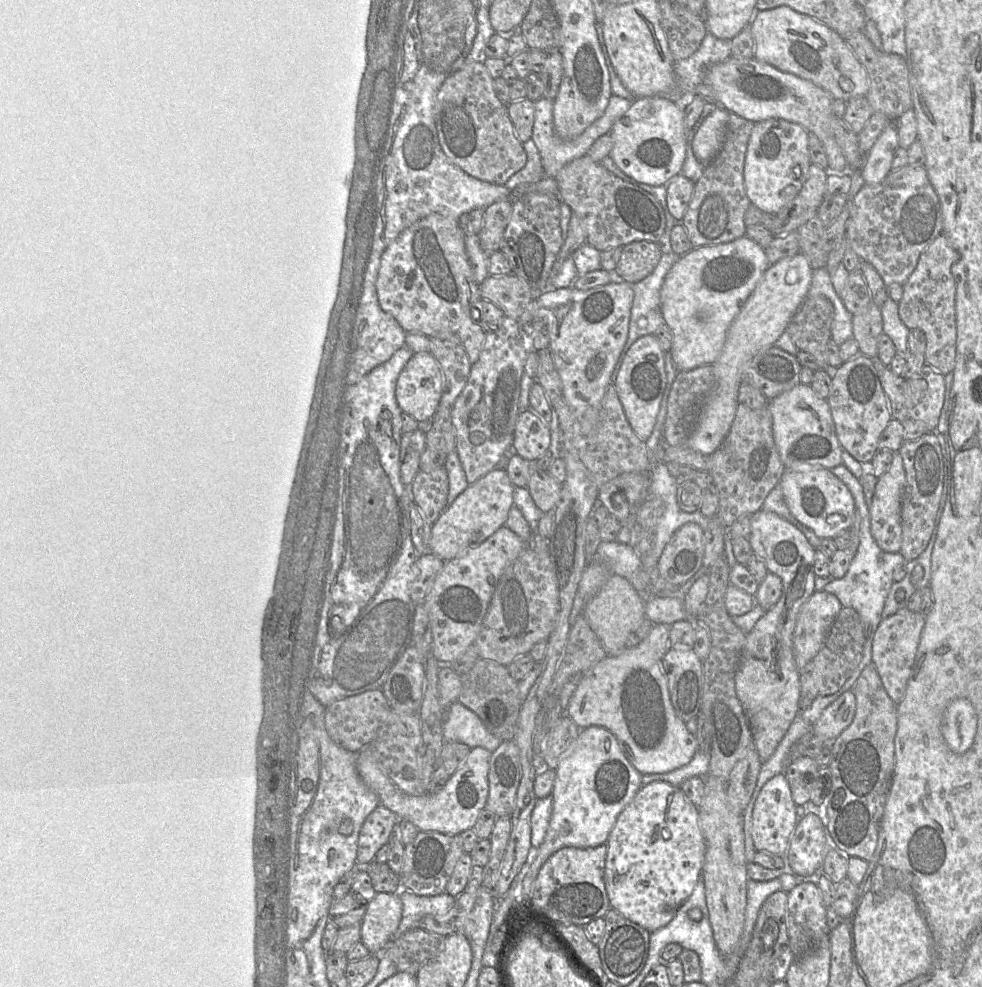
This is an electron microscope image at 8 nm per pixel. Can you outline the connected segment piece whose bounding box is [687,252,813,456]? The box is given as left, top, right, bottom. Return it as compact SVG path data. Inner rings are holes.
M801 253L780 259L767 267L762 279L732 322L723 348L712 365L713 390L704 405L698 425L687 446L710 456L726 437L738 406L738 389L742 383L744 366L761 350L775 345L796 313L810 287L812 271L807 258Z

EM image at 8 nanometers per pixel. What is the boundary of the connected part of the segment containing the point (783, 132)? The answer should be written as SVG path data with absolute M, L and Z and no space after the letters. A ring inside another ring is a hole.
M770 118L755 123L747 144L743 181L751 203L763 213L777 214L800 192L811 165L808 131L798 123Z

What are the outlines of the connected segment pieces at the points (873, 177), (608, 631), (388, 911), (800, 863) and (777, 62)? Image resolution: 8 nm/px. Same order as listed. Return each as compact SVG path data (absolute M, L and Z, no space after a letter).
M894 122L883 130L864 157L860 173L866 185L878 184L886 178L892 170L893 155L898 147L898 132Z
M620 575L611 576L604 587L586 603L584 615L607 655L616 655L626 649L629 634L635 631L645 618L644 605L644 600L631 583Z
M398 894L372 895L360 922L360 941L367 947L370 954L382 951L394 939L401 916L402 902Z
M813 813L805 814L798 820L784 855L786 872L793 877L822 872L827 849L821 819Z
M788 6L757 11L749 24L754 39L753 57L760 62L809 80L831 94L834 100L849 101L866 96L869 76L846 41L837 32Z

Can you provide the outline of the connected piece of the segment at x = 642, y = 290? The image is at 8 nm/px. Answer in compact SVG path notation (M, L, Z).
M674 252L672 254L662 253L652 273L643 280L631 285L634 297L628 338L612 374L612 385L615 386L617 373L631 345L642 336L654 335L657 328L664 322L660 306L660 290L665 277L677 259L678 255Z

